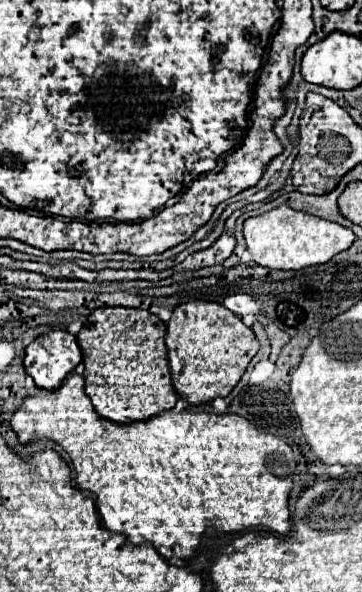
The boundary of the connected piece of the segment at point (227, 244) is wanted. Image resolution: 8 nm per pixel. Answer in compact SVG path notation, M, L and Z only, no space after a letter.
M228 230L206 250L200 250L200 258L202 258L202 266L212 266L212 264L220 264L224 262L232 250L236 246L236 240L232 234L228 234Z

